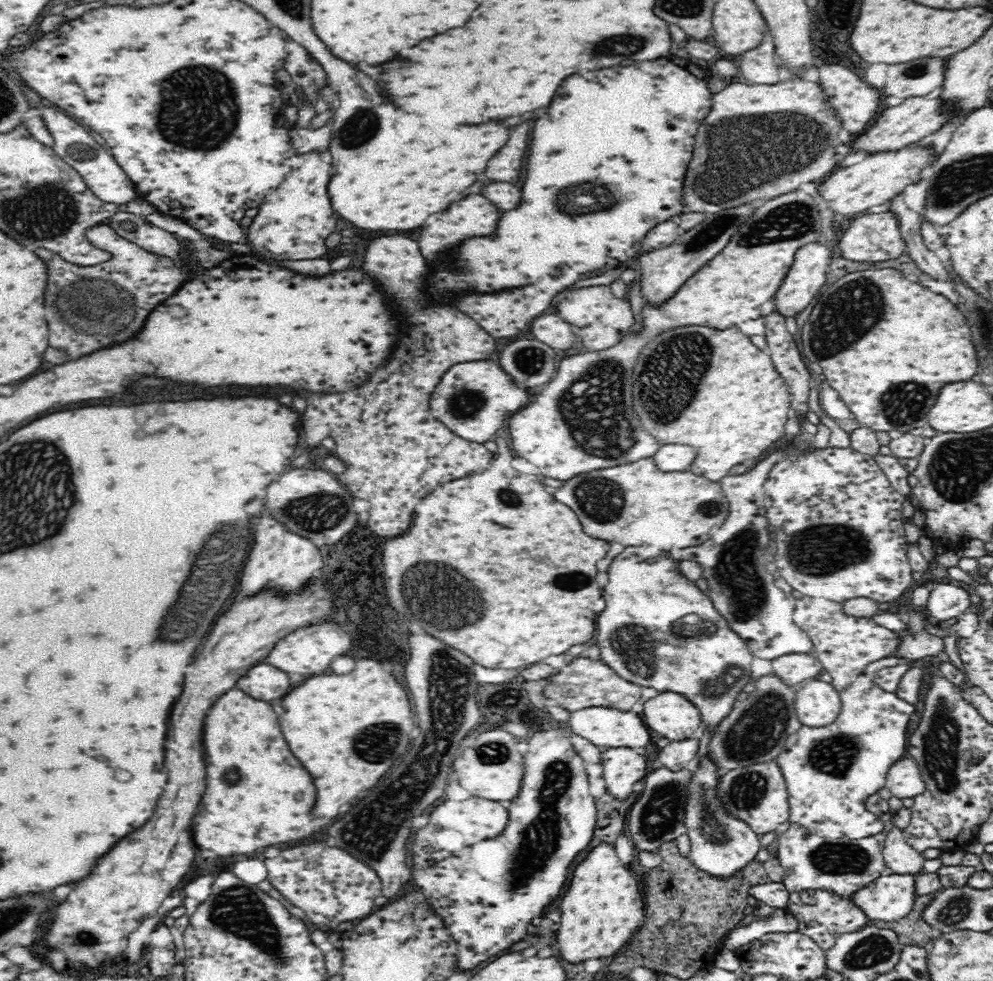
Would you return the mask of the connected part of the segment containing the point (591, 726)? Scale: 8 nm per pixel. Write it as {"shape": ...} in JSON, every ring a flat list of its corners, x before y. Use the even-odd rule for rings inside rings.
{"shape":[[594,706,578,711,572,711,566,723,569,732,588,738,604,752,607,748,620,748,620,746,637,748,647,746,652,742,651,732,644,723,643,715,636,711,622,711,620,708,610,706]]}

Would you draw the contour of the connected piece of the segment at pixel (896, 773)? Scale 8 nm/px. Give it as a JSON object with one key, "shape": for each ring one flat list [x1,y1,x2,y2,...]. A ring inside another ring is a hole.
{"shape":[[904,757,890,766,886,775,885,787,890,790,892,796,900,799,914,798,925,791,926,783,916,761]]}

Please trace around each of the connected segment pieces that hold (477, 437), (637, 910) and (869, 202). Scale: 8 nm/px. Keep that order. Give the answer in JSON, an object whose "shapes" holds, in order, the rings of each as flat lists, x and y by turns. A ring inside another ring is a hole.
{"shapes":[[[478,360,468,364,456,364,440,379,436,390,430,396,430,406,438,418,454,434,463,439,482,443,492,440,496,430,504,426,504,420,522,408,528,396,518,388,510,376,506,376,494,362]],[[599,842,574,868,560,902,564,916,560,920,558,946,564,960,572,964,615,955,640,928,646,912,638,882,641,877,632,868,620,861,614,843,610,842]],[[906,146,898,152,868,155,861,162,837,169,819,183,819,195,828,207,830,219,837,214,847,218,859,216,872,206,889,203,907,184,920,182,921,170,931,166,936,154,934,148,928,146,912,149]]]}

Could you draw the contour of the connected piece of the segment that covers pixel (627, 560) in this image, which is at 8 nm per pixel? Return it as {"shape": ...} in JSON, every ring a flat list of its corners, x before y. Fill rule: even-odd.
{"shape":[[628,546,608,568,608,584,602,592,606,610,598,616,598,644,602,661,618,672,622,679,658,692,672,690,687,696,702,713,702,721,709,724,713,734,717,722,732,711,736,701,751,686,753,654,746,641,714,608,714,602,702,592,694,581,682,574,678,560,668,552]]}

